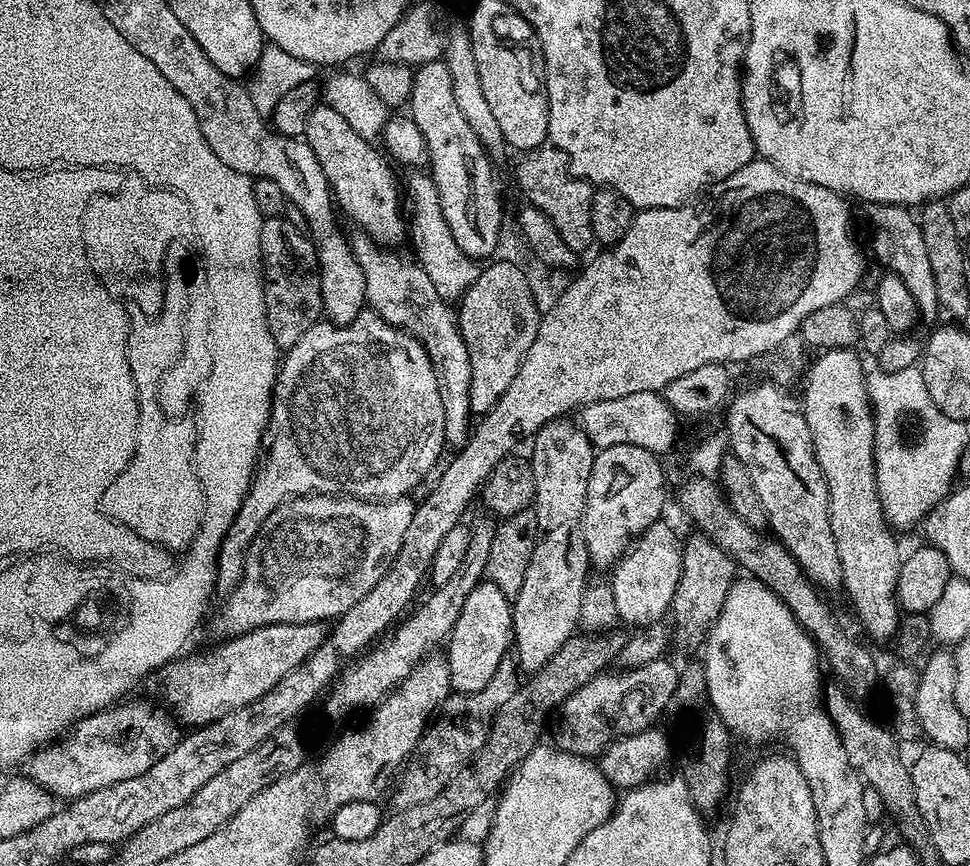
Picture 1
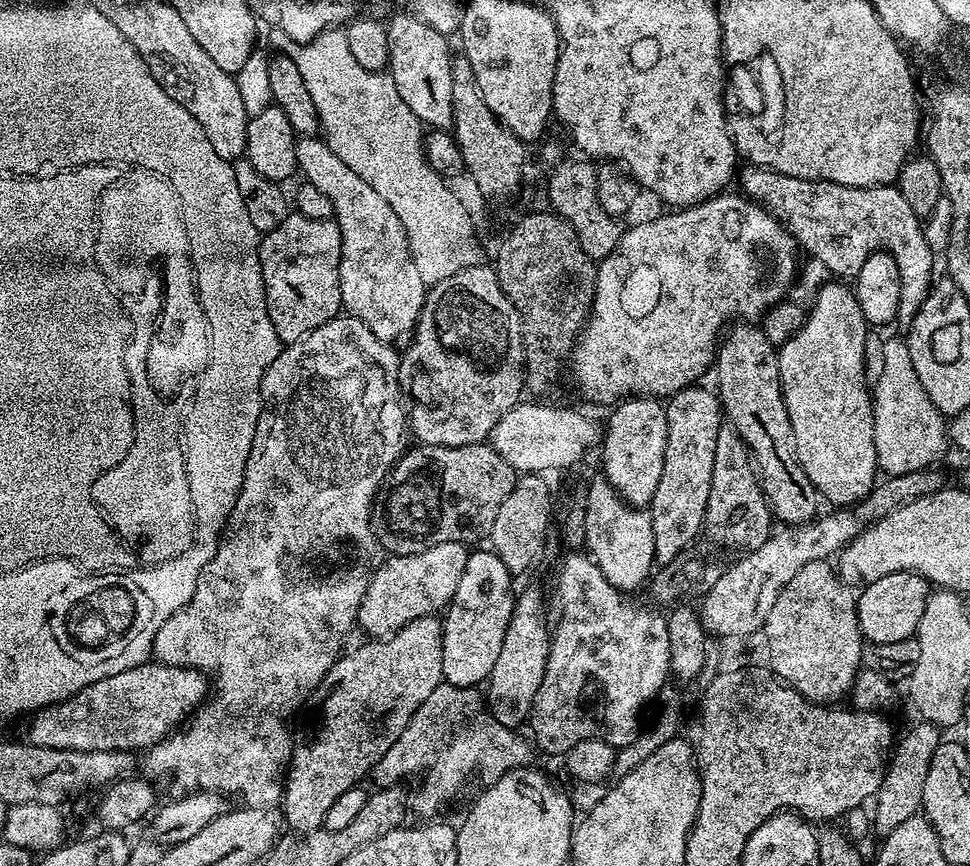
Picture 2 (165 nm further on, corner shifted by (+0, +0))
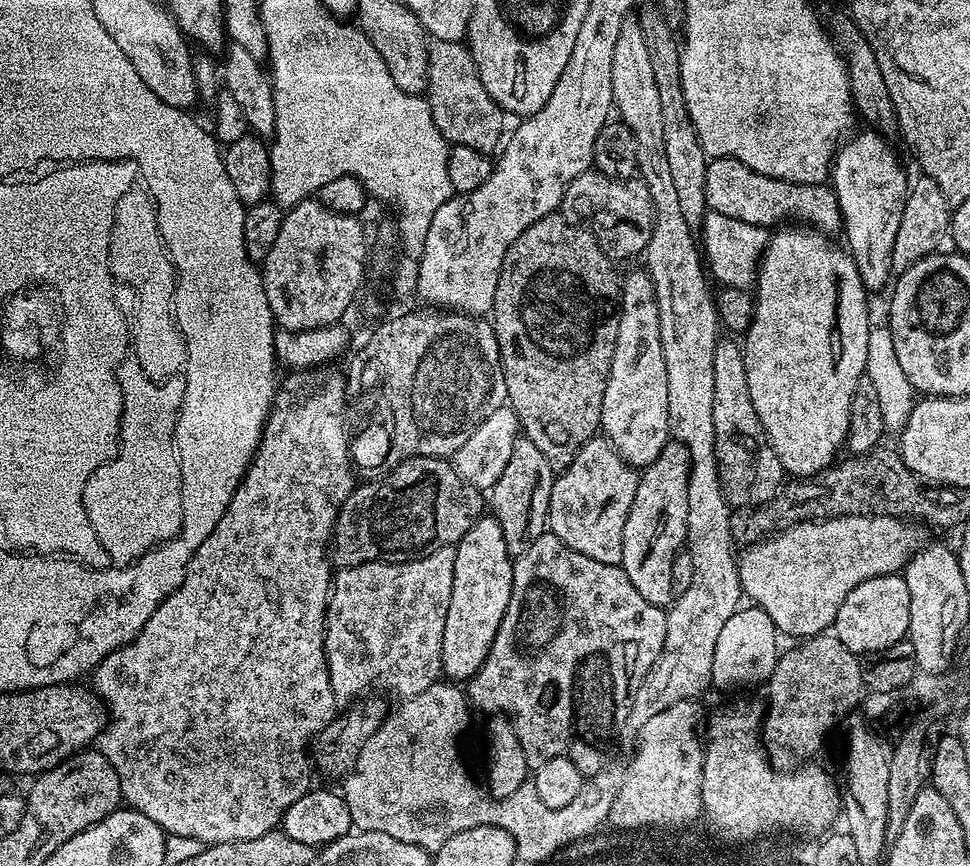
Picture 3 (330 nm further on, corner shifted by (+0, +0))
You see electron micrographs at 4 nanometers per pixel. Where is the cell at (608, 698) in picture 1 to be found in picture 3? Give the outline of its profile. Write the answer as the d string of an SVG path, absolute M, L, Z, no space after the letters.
M551 534L539 536L522 555L515 557L512 565L510 602L506 606L506 614L502 614L502 622L498 626L498 634L494 634L494 642L486 654L486 662L482 662L480 669L473 674L471 680L467 681L468 703L475 711L477 708L478 711L484 712L483 714L500 713L509 717L518 734L518 742L524 740L522 750L528 748L526 756L532 756L532 760L546 762L550 758L566 756L581 770L588 770L588 767L599 758L600 751L611 740L617 739L624 715L628 713L630 689L640 683L642 677L650 670L654 658L658 658L662 650L662 642L666 642L667 621L665 609L661 605L646 602L646 598L642 598L638 590L634 590L634 582L626 578L619 564L607 564L598 562L594 558L586 558L586 554L568 548L557 536Z

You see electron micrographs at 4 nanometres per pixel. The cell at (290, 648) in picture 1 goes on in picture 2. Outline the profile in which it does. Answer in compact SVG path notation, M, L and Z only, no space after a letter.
M159 662L139 664L122 674L110 674L110 678L102 678L86 686L71 700L63 700L61 704L52 704L35 713L27 721L27 743L83 752L123 752L131 749L131 744L157 744L164 737L172 735L174 730L181 727L182 722L189 719L190 714L195 713L199 705L205 703L204 680L206 681L205 673L198 672L195 668L179 668Z

